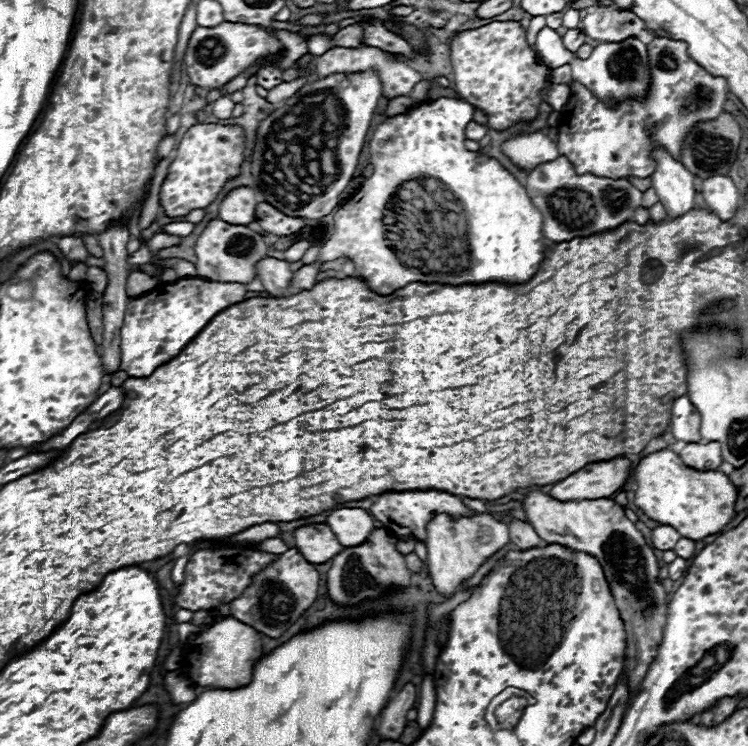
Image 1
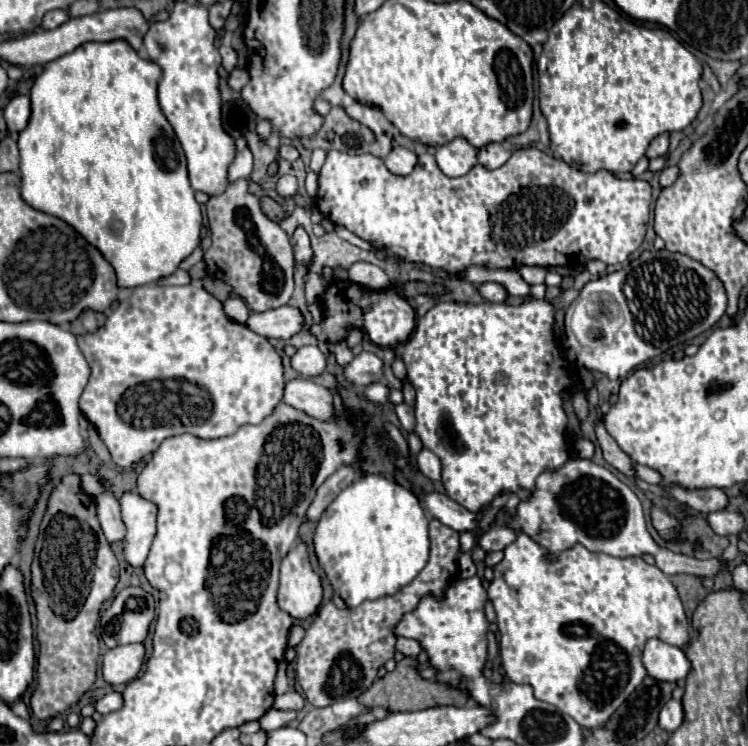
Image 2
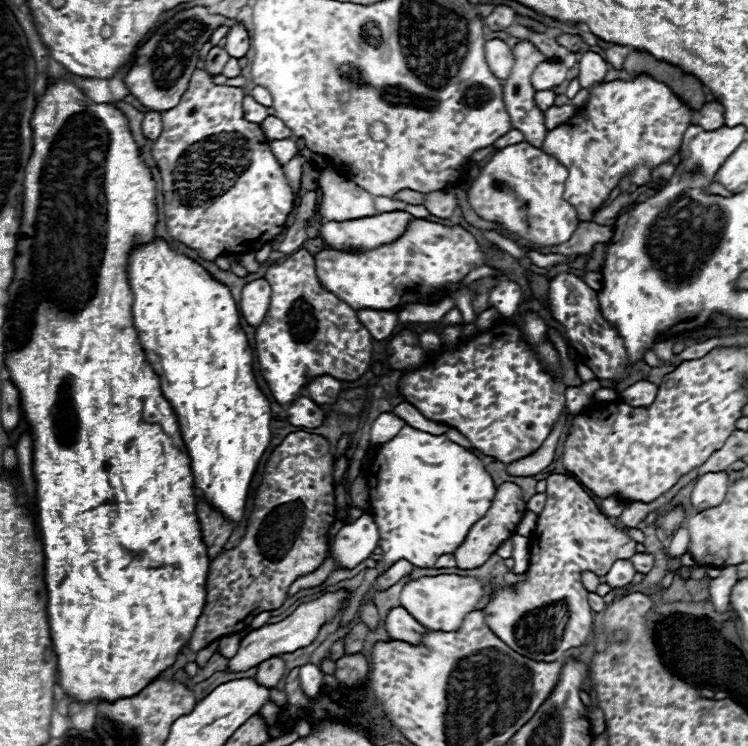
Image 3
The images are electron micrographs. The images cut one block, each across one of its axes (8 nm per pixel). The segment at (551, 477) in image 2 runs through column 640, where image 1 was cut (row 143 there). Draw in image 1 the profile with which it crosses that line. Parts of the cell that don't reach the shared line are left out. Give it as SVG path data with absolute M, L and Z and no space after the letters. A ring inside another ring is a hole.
M546 132L518 134L504 142L502 150L514 164L524 168L526 172L530 172L534 164L542 164L542 160L556 160L560 156L556 142L552 142Z

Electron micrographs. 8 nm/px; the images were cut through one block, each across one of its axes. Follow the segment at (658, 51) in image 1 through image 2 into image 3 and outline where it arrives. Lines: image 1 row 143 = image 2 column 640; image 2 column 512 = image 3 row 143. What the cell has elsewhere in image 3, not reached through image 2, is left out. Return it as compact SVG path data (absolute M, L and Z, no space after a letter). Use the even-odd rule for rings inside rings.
M638 74L632 80L598 82L590 88L588 102L572 118L546 132L542 152L554 156L562 166L566 166L568 178L564 186L564 200L570 202L576 208L578 218L586 222L592 220L594 212L604 206L608 194L620 184L622 176L628 176L636 186L644 186L650 180L652 168L668 162L680 150L682 134L692 124L694 114L696 112L686 106L664 82L658 82L648 74Z

